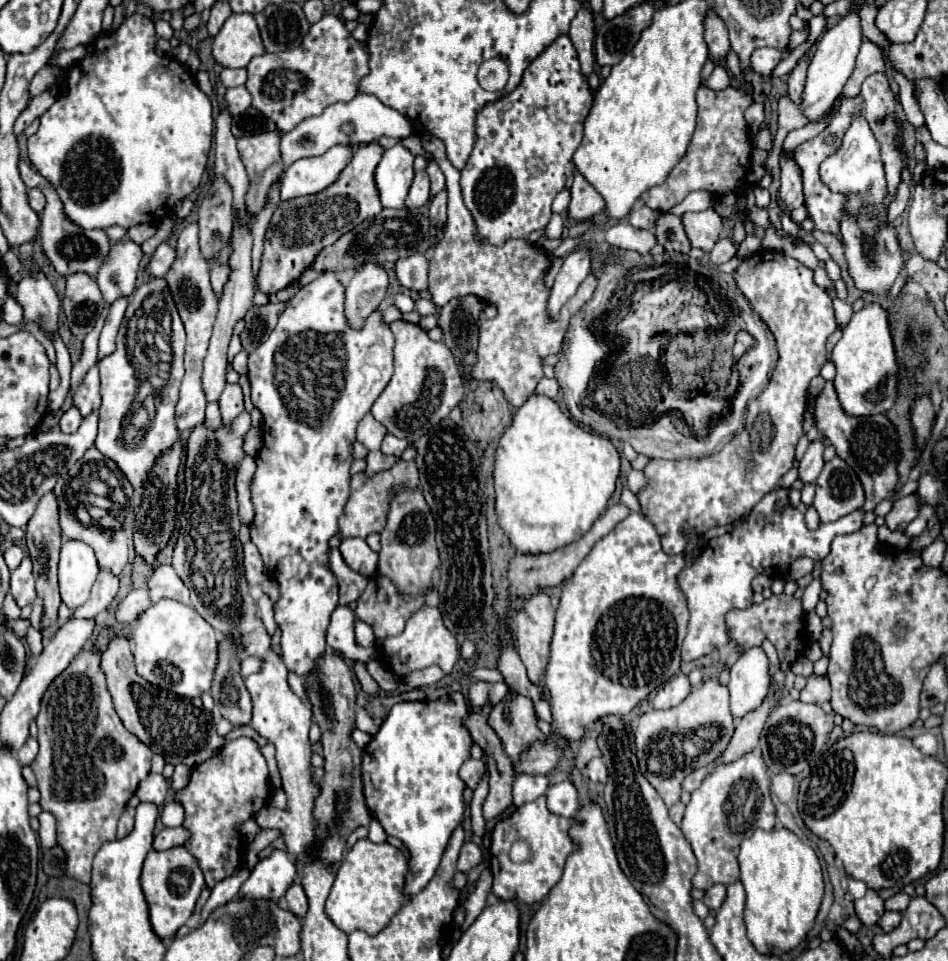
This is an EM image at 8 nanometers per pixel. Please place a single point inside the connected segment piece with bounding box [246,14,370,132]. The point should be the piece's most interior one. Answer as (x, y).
(327, 68)

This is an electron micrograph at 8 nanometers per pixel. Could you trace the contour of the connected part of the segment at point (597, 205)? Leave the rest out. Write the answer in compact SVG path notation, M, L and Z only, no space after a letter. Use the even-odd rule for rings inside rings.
M580 172L574 174L570 192L572 192L572 200L568 206L568 214L574 220L588 220L606 208L604 198L596 192L596 188Z

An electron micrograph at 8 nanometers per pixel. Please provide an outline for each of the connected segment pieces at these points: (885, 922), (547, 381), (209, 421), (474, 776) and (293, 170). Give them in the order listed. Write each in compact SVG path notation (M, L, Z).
M886 912L886 914L884 914L884 918L880 920L882 930L884 930L884 932L892 932L892 930L900 924L900 918L902 918L902 914L900 914L900 912Z
M544 378L544 380L538 384L538 388L536 388L536 392L546 394L548 398L556 398L558 390L560 390L560 386L558 386L556 378Z
M210 402L206 408L206 422L204 424L208 428L218 428L220 422L222 422L222 418L220 418L220 410L218 410L218 402Z
M470 758L468 762L464 762L464 766L460 768L460 778L466 782L468 788L476 788L478 782L482 780L482 776L486 774L486 762L484 760L474 760Z
M338 144L322 156L300 158L294 164L290 164L284 172L280 186L282 202L306 194L318 194L320 190L332 186L338 180L340 172L352 160L352 154L354 148L350 144Z

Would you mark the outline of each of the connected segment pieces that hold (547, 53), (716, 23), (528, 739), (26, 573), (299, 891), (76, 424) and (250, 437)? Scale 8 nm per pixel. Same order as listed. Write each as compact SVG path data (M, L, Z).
M562 34L560 38L556 38L536 60L532 60L532 64L524 70L524 78L520 82L520 86L510 92L508 96L484 106L484 110L480 110L478 118L476 118L476 144L474 144L474 150L462 170L462 178L460 178L460 186L462 186L462 196L464 196L464 204L466 208L470 210L476 226L478 226L478 236L480 238L486 238L488 242L492 244L504 244L508 238L526 238L530 232L534 230L544 230L550 222L550 216L552 216L552 202L556 198L556 194L566 186L566 180L574 174L574 152L576 148L580 146L582 142L582 134L584 134L584 120L588 116L592 108L592 96L588 92L588 82L584 80L582 72L580 72L580 64L578 64L578 54L576 54L576 48L572 44L572 40L568 38L568 34Z
M710 8L708 16L706 16L706 32L704 32L704 38L706 38L706 44L708 44L708 52L710 52L710 58L716 62L716 64L722 64L726 60L726 56L730 54L730 42L728 42L728 30L724 26L724 22L720 22L720 18L716 18L714 10Z
M522 694L504 696L490 714L490 726L500 736L506 754L518 760L534 742L544 742L546 734L538 728L534 702Z
M24 556L20 566L12 572L12 582L10 582L10 592L20 608L26 604L32 604L36 600L36 590L34 590L34 576L32 576L32 560L30 556Z
M292 882L292 886L286 892L286 900L288 900L288 908L290 912L294 912L298 918L302 918L308 910L308 900L304 894L304 888L300 886L300 882Z
M72 406L72 408L60 418L60 430L66 432L66 434L76 432L76 430L80 428L80 424L82 424L82 414L80 414L80 410L76 410L76 406Z
M251 427L246 434L246 442L244 442L244 450L248 456L256 456L258 450L262 446L262 431L259 428Z

